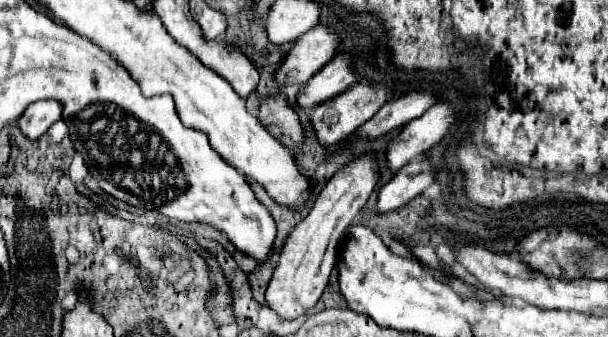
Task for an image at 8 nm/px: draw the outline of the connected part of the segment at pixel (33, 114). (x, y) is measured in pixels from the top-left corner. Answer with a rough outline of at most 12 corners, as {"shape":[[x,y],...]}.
{"shape":[[34,102],[18,118],[26,138],[38,140],[60,118],[62,104]]}

